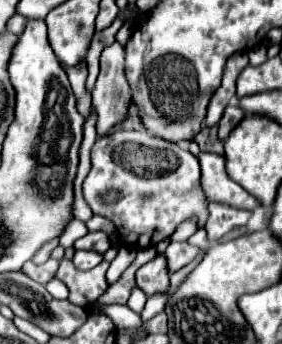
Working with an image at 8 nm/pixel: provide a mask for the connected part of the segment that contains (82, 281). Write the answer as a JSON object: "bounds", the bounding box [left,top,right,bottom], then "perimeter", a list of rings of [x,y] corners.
{"bounds":[55,258,109,306],"perimeter":[[[63,258],[59,262],[59,270],[55,274],[55,278],[59,278],[61,282],[65,282],[65,286],[69,288],[69,300],[77,306],[91,306],[95,300],[99,300],[107,288],[109,288],[109,282],[105,278],[107,274],[107,268],[109,268],[109,262],[101,262],[99,266],[87,270],[87,272],[81,272],[73,266],[71,260]]]}

